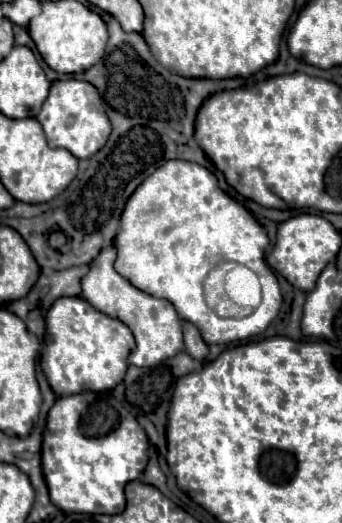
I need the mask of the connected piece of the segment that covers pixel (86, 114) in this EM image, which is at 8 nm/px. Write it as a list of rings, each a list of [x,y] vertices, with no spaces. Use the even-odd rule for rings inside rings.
[[[76,78],[52,82],[48,98],[44,100],[36,120],[42,124],[50,148],[66,148],[76,158],[90,158],[110,136],[110,120],[104,112],[100,94],[92,84]]]

